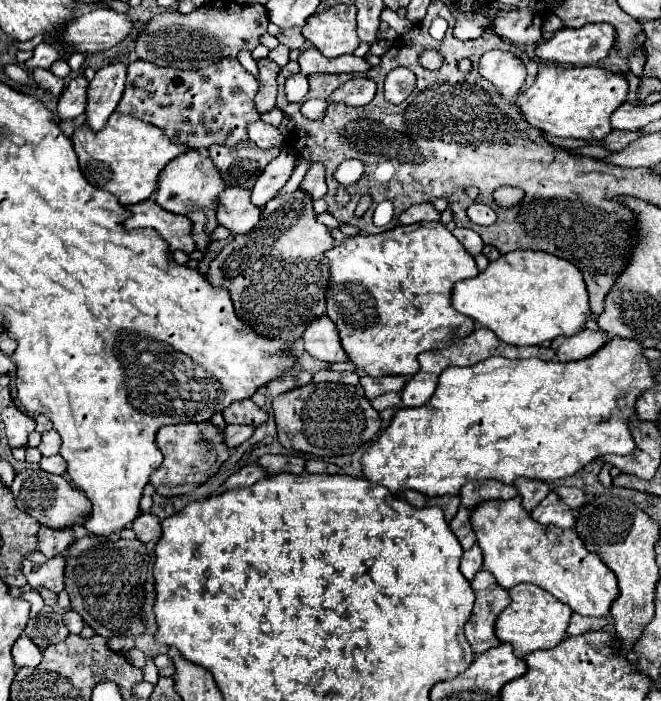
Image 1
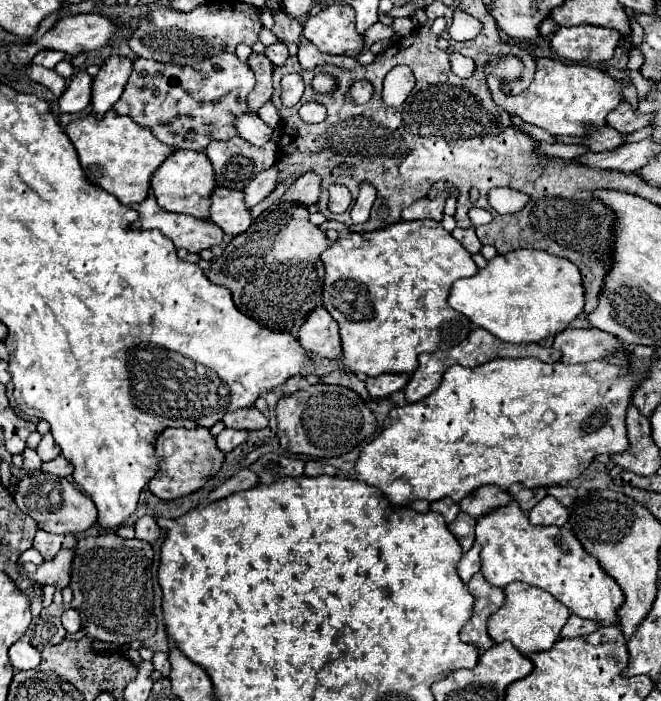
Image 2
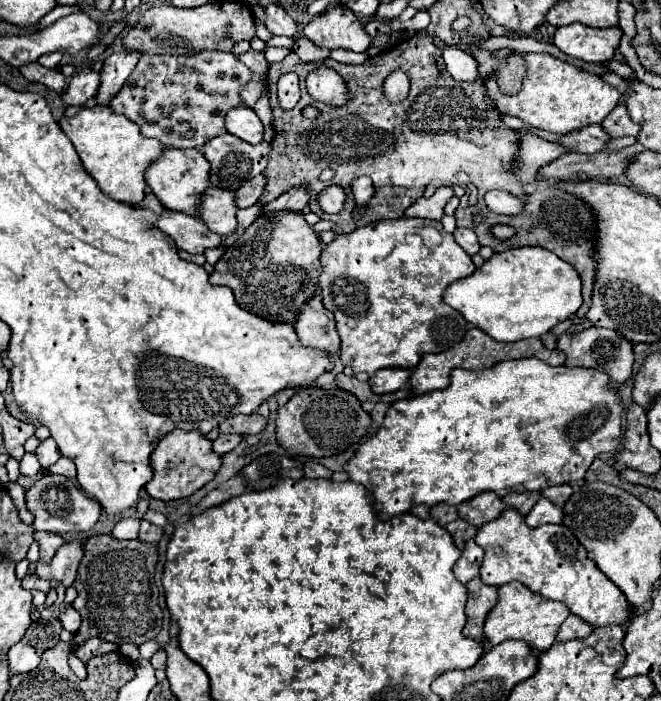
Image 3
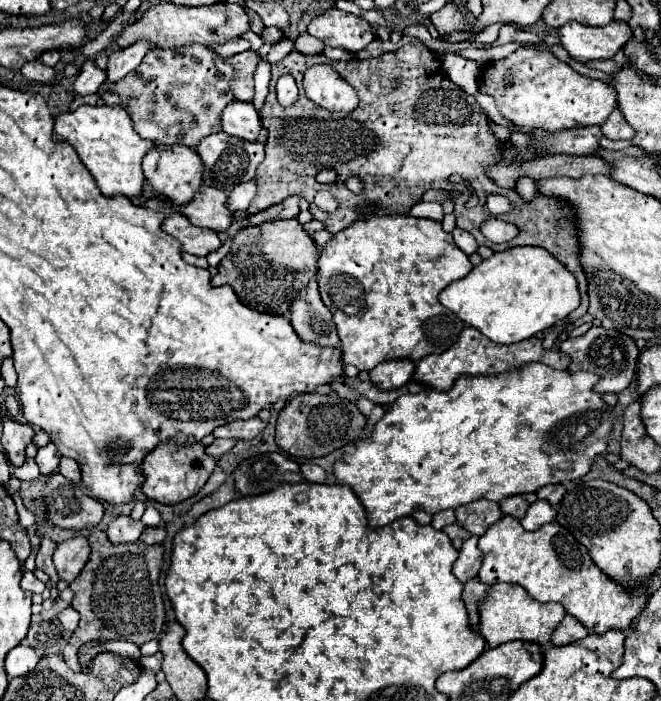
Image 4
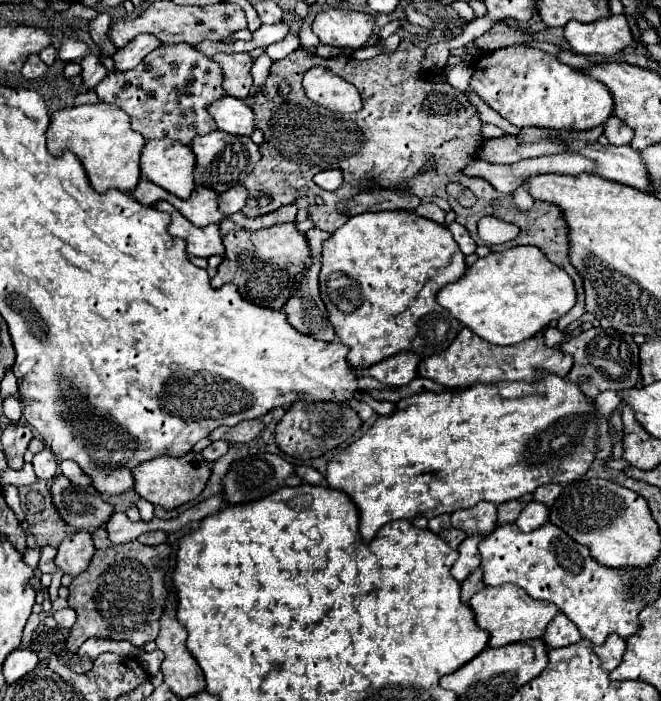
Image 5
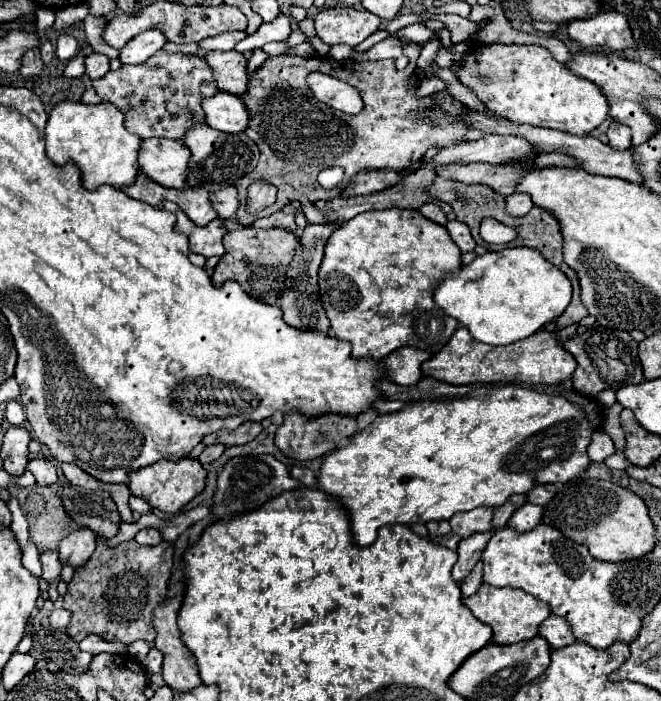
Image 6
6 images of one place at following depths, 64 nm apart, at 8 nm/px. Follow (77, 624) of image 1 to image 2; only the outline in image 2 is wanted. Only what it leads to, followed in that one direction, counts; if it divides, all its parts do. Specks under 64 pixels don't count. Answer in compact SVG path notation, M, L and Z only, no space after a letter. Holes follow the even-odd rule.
M68 608L68 610L64 610L64 614L62 614L62 626L66 628L66 632L78 632L80 630L80 616L78 616L78 612L74 610L74 608Z

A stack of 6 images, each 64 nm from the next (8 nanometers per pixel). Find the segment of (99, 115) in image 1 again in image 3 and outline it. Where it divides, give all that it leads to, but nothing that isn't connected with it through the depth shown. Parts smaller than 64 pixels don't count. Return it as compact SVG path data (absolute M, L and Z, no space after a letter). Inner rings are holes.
M116 52L104 60L104 68L100 72L100 88L98 88L98 104L108 104L108 100L122 88L126 78L132 74L140 60L142 52Z

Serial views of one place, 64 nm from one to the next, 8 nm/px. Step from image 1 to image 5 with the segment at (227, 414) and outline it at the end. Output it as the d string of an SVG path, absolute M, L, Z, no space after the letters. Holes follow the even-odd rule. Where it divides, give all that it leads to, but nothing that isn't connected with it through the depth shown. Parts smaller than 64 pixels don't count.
M244 420L240 422L238 426L234 428L216 428L208 438L214 442L214 440L224 440L224 442L250 442L254 440L260 430L262 430L262 420Z

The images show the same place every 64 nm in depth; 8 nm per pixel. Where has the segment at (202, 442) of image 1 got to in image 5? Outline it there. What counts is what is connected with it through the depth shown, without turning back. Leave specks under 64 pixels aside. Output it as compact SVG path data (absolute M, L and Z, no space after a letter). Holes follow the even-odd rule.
M188 452L186 456L180 456L180 458L160 456L160 458L148 460L140 466L136 466L132 476L134 476L134 490L138 492L140 498L144 498L150 504L160 506L164 510L174 510L174 508L182 506L184 502L196 498L204 490L208 478L210 478L210 466L202 458L202 454Z

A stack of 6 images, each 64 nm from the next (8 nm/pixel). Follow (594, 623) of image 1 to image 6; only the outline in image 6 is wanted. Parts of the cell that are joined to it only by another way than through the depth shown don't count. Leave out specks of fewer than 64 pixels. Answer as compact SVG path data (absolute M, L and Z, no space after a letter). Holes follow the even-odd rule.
M548 616L538 630L540 636L544 636L552 648L562 648L568 644L574 644L576 638L572 636L568 624L564 624L564 620L560 620L560 616Z

